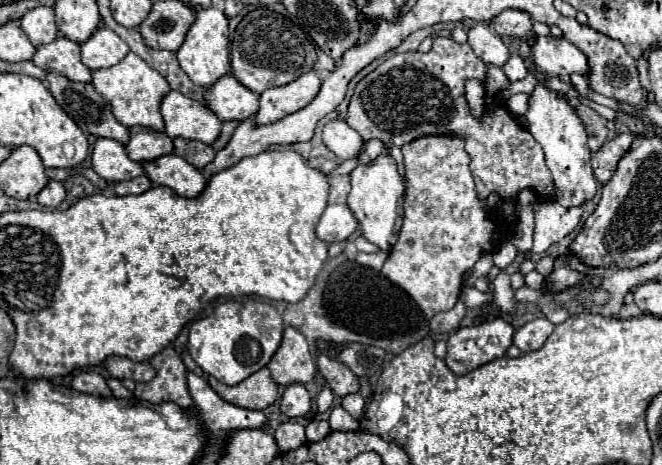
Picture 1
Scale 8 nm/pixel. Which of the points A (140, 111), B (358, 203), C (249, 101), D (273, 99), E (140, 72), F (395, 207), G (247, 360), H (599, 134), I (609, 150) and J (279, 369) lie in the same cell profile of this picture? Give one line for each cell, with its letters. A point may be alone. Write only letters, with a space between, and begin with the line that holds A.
A E
B F
C
D
G
H
I
J

